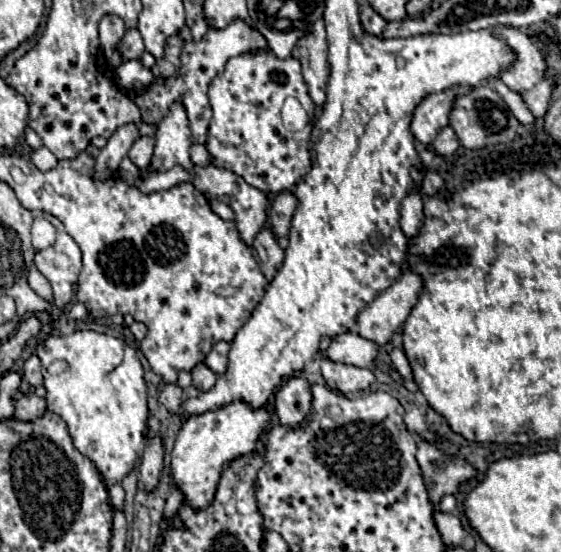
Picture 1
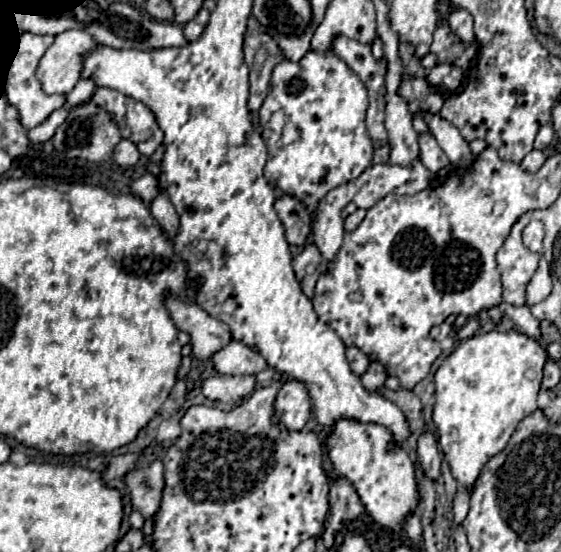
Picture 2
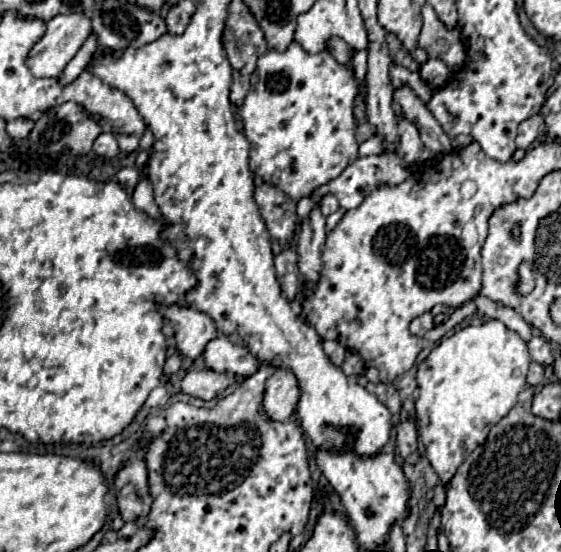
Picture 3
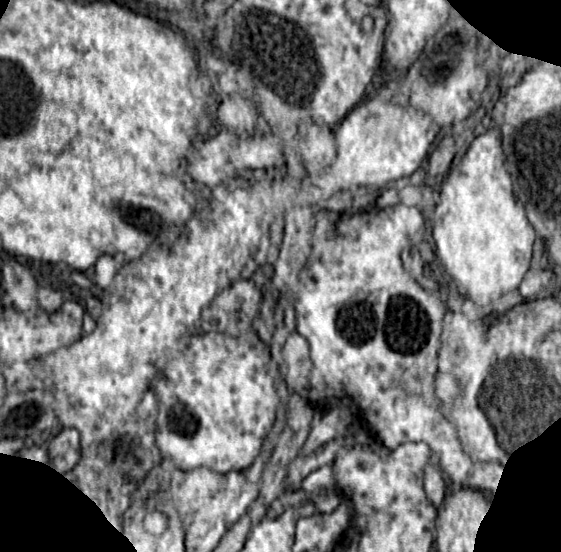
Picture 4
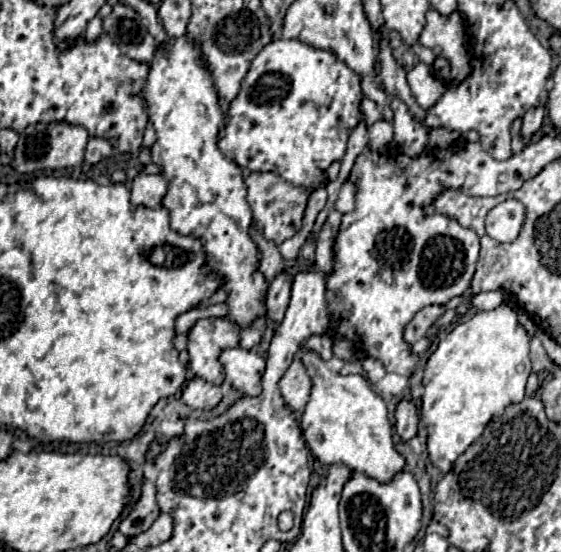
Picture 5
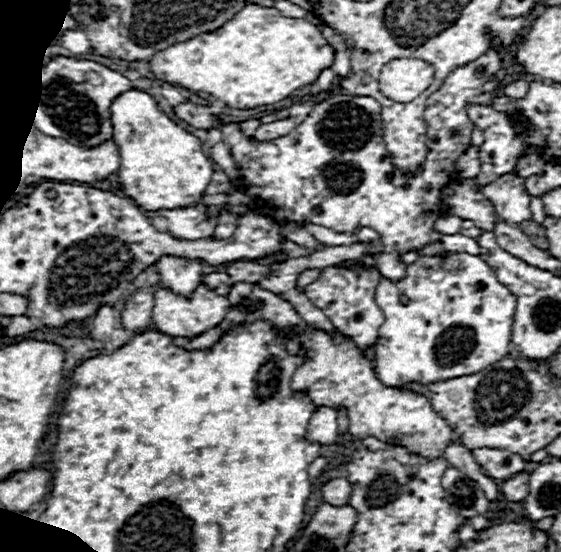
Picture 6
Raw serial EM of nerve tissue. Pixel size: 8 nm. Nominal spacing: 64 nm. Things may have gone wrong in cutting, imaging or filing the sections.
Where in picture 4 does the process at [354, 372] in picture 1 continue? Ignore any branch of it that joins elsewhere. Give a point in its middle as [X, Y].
[238, 113]

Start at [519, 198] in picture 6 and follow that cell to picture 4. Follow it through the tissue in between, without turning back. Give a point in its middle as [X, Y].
[316, 480]

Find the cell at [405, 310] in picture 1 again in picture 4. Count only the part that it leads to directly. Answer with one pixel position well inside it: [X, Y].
[212, 165]

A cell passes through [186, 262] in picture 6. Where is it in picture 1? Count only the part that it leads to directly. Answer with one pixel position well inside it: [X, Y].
[348, 348]

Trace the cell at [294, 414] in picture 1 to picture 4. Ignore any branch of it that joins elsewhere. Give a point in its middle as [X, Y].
[318, 149]

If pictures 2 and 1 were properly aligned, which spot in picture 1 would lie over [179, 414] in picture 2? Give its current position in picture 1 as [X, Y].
[401, 406]

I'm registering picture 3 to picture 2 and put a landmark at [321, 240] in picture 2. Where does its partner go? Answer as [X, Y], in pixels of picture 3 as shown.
[304, 234]

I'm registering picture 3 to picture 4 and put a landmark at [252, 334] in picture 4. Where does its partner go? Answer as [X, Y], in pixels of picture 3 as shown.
[303, 193]

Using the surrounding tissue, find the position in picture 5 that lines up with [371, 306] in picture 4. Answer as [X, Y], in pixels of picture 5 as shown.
[401, 266]

